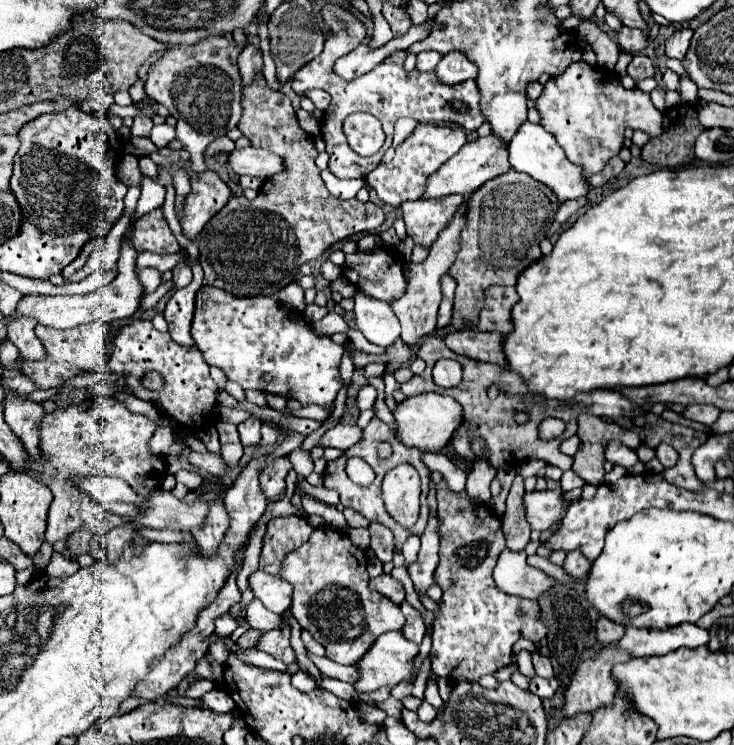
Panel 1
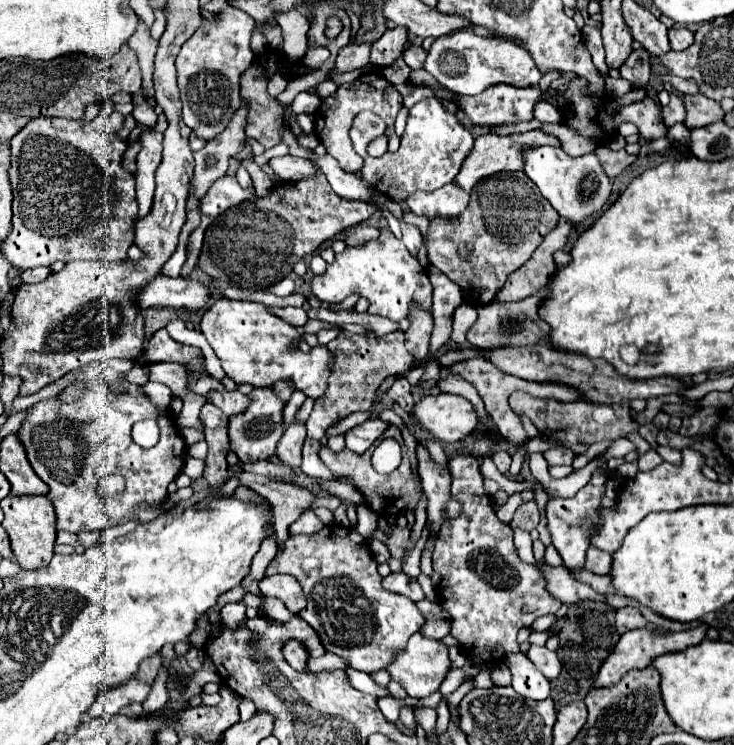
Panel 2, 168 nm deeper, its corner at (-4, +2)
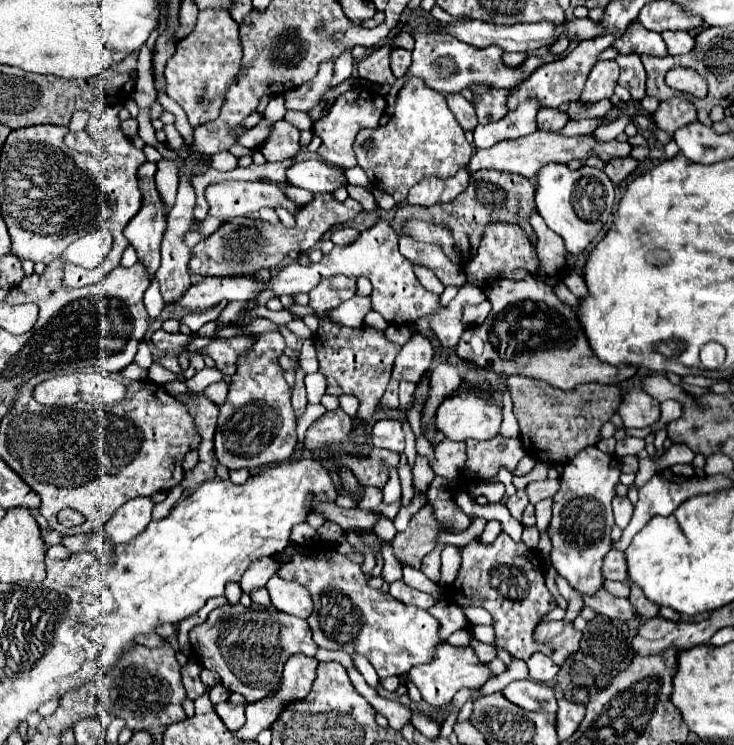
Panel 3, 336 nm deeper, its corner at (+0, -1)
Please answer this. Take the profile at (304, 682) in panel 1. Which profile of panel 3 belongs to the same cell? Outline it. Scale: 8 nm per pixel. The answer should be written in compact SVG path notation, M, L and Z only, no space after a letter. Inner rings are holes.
M318 649L316 659L318 661L342 663L342 667L346 667L346 671L348 671L348 675L352 679L352 685L358 689L358 693L370 701L370 705L376 709L376 713L380 713L380 715L384 715L388 719L392 729L402 729L402 725L410 721L410 709L400 705L398 701L390 701L390 699L380 697L372 687L368 687L368 683L364 681L362 673L356 669L354 661L350 657L346 657L346 653L330 653L330 651Z

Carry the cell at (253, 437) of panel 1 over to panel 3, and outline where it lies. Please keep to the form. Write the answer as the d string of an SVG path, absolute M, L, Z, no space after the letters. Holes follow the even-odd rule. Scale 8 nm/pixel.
M262 333L256 337L252 351L248 351L238 361L238 371L232 377L228 401L220 407L218 429L216 429L216 437L214 437L216 457L228 469L242 469L242 467L260 469L260 467L266 467L270 463L288 461L294 453L296 421L294 421L294 409L290 405L290 387L284 381L282 369L278 367L278 357L284 353L284 349L286 349L286 343L284 343L284 337L280 333Z

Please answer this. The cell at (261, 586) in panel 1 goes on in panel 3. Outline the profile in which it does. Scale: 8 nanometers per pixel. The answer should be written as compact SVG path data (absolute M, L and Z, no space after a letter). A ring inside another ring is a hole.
M274 575L266 583L266 589L270 593L272 605L278 611L294 615L294 617L300 617L300 619L306 619L310 615L312 599L310 599L308 589L304 589L302 585L292 583L292 581L284 581L284 579Z

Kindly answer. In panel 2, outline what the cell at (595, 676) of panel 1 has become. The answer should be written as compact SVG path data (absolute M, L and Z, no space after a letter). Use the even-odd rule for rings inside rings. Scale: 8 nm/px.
M702 624L698 628L692 628L692 630L684 630L684 632L670 632L670 634L650 634L650 630L646 628L638 628L638 630L630 630L626 632L616 650L604 660L600 672L598 672L598 678L596 678L596 688L598 686L612 686L612 684L618 684L622 676L626 676L630 670L636 670L636 668L646 668L650 666L650 662L656 658L656 656L662 656L666 652L682 652L694 644L700 644L704 638L706 638L706 630L708 630L708 624Z

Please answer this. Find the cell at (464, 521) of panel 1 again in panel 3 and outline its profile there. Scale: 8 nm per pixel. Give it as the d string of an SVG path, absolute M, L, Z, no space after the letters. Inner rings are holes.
M500 533L492 545L474 539L468 545L458 547L458 551L462 555L462 565L458 569L456 581L448 587L448 597L462 609L478 605L484 607L494 619L492 627L498 647L506 649L512 657L524 661L532 653L544 651L544 654L554 659L556 665L562 665L568 655L576 653L582 633L576 631L572 623L566 625L562 634L548 643L538 644L532 639L538 619L558 605L548 587L544 585L542 561L538 559L536 551L528 549L522 541L514 543L508 533Z

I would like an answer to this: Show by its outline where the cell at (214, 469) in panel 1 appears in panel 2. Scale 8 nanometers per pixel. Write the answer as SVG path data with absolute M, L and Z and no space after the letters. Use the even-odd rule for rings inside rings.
M240 472L238 478L246 488L252 488L272 504L278 546L290 536L288 534L290 524L294 524L302 512L310 510L312 502L316 500L316 494L312 494L308 488L298 486L294 482L282 482L282 480L274 480L260 474L248 474L248 472Z

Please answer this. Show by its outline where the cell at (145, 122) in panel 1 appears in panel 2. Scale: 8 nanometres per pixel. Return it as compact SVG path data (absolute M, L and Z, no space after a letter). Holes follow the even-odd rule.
M144 132L142 134L142 152L136 158L136 198L138 198L138 218L144 218L150 212L154 198L154 172L162 160L163 133Z

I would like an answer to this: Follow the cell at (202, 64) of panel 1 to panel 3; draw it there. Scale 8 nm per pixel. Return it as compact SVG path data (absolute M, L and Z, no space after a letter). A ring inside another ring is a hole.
M200 11L194 31L178 41L176 53L166 65L166 93L186 111L192 129L196 129L198 125L206 125L220 115L220 109L226 99L226 89L240 71L242 45L238 31L240 25L230 17L228 11Z

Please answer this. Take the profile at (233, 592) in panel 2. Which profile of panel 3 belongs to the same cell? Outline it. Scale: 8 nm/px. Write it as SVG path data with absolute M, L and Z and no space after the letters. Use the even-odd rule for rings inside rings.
M294 543L284 551L272 555L278 563L276 575L286 581L304 585L314 601L314 611L308 617L308 625L314 643L322 649L344 651L350 657L364 655L378 677L404 675L410 667L430 661L438 639L438 621L424 609L406 605L382 589L370 587L370 575L362 571L360 563L354 563L348 555L338 553L334 547L318 551L318 555L302 553ZM286 555L286 559L280 559Z

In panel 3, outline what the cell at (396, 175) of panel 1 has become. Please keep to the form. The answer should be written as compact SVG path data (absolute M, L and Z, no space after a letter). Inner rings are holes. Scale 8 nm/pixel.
M406 77L404 89L400 89L396 107L386 125L376 129L362 129L354 141L354 153L358 165L366 171L370 183L390 193L396 203L406 201L408 191L426 177L448 179L466 167L472 157L472 147L464 137L464 129L458 125L454 115L448 111L442 93L434 93L430 87L422 85L416 77ZM364 139L374 139L374 149L364 151Z

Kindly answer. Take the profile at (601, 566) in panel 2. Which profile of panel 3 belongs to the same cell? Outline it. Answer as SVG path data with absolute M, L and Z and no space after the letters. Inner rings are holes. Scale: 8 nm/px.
M608 551L602 561L602 575L604 579L612 581L626 581L626 559L622 551Z

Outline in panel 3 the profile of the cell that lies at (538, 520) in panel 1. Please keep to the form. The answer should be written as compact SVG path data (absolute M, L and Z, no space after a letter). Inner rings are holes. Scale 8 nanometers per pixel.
M586 447L564 465L560 491L554 495L554 515L548 527L552 539L552 565L580 593L596 593L602 587L602 559L610 551L610 531L614 527L612 497L618 483L618 459L596 447Z

